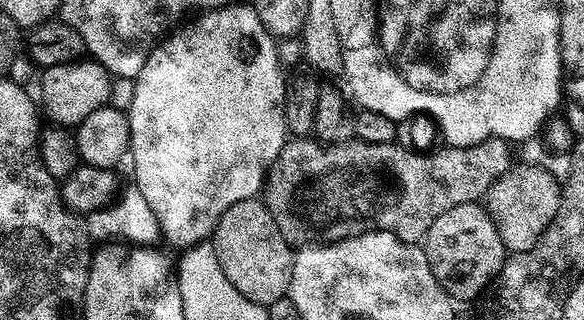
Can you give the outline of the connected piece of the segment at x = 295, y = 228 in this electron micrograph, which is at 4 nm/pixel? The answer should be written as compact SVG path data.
M291 137L267 170L264 183L268 212L276 222L280 236L294 248L339 242L377 230L392 233L401 242L421 243L436 216L444 216L444 212L456 208L456 204L485 199L491 183L512 164L511 147L505 138L489 138L475 146L443 145L429 152L419 152L406 144L398 146L397 141L384 144L357 140L326 143L310 138Z

